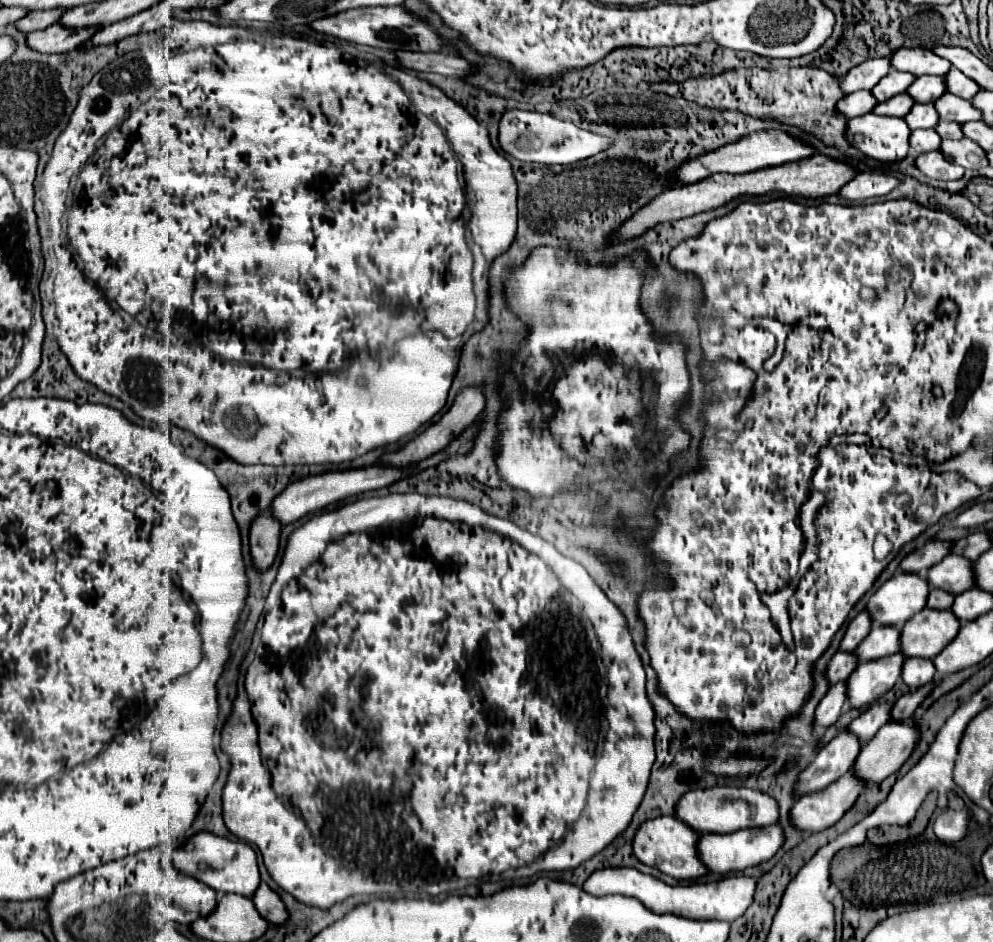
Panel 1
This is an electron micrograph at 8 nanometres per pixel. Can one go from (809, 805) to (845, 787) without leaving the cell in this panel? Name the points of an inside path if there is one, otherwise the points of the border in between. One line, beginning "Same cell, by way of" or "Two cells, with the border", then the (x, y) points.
Same cell, by way of (825, 800)

